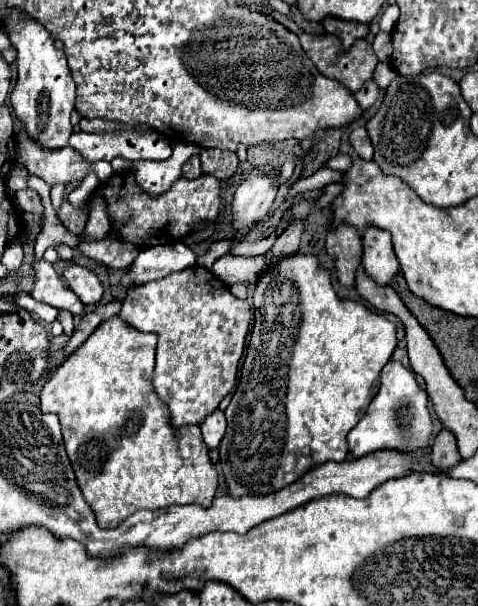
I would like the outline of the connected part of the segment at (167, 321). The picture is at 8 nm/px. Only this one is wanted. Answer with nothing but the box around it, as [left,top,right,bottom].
[120,267,252,427]

